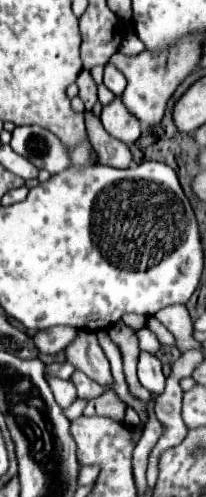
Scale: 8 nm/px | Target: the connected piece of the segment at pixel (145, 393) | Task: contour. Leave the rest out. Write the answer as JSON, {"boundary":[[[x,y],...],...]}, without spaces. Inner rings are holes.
{"boundary":[[[122,321],[120,323],[114,323],[112,327],[108,327],[108,335],[110,339],[118,345],[120,353],[122,353],[122,361],[124,361],[124,375],[126,375],[126,381],[128,381],[128,387],[130,391],[144,399],[146,403],[152,399],[150,397],[150,391],[144,389],[136,377],[136,363],[138,363],[138,337],[136,337],[136,329],[124,325]]]}

